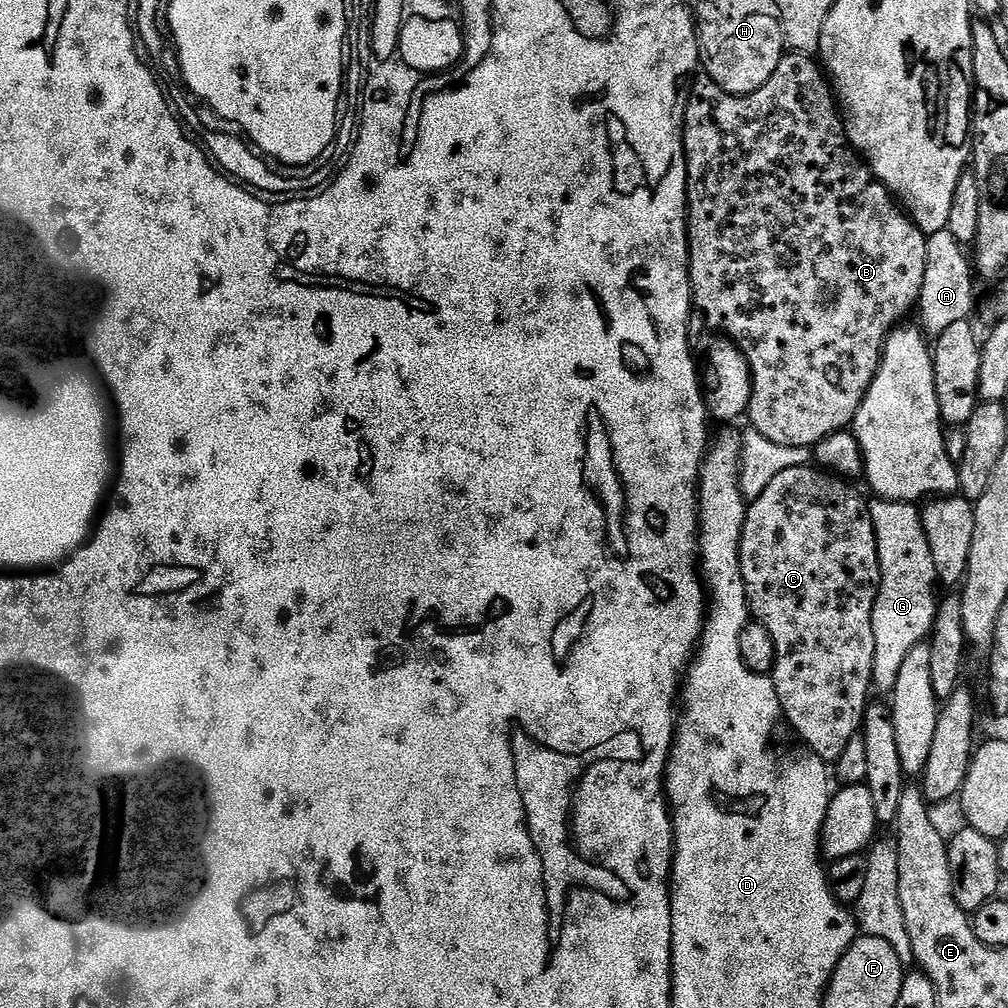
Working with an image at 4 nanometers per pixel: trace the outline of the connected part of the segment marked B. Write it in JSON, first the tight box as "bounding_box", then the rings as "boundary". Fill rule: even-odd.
{"bounding_box":[684,51,928,449],"boundary":[[[793,51],[791,54],[785,54],[782,62],[778,62],[778,70],[770,74],[770,82],[754,94],[745,96],[732,96],[722,86],[715,84],[711,78],[703,74],[697,75],[693,79],[688,90],[688,105],[684,111],[684,157],[688,163],[688,269],[692,279],[692,303],[695,311],[700,312],[708,319],[708,324],[712,328],[721,328],[723,335],[731,340],[740,348],[741,354],[745,356],[749,369],[752,371],[752,397],[749,400],[746,411],[746,420],[751,428],[762,434],[763,438],[768,438],[771,442],[779,446],[804,447],[815,449],[816,445],[821,444],[827,436],[832,436],[835,432],[843,432],[851,425],[856,418],[856,412],[860,408],[864,395],[868,393],[868,388],[874,382],[874,378],[880,369],[880,359],[884,356],[884,344],[888,341],[888,335],[893,328],[901,323],[900,320],[908,311],[915,309],[920,302],[922,294],[922,282],[926,278],[926,250],[928,249],[928,237],[925,236],[915,222],[912,221],[911,215],[894,199],[888,187],[876,179],[872,169],[858,155],[852,143],[848,140],[848,135],[844,129],[842,113],[838,107],[838,101],[834,95],[834,89],[826,75],[825,69],[811,55]]]}

